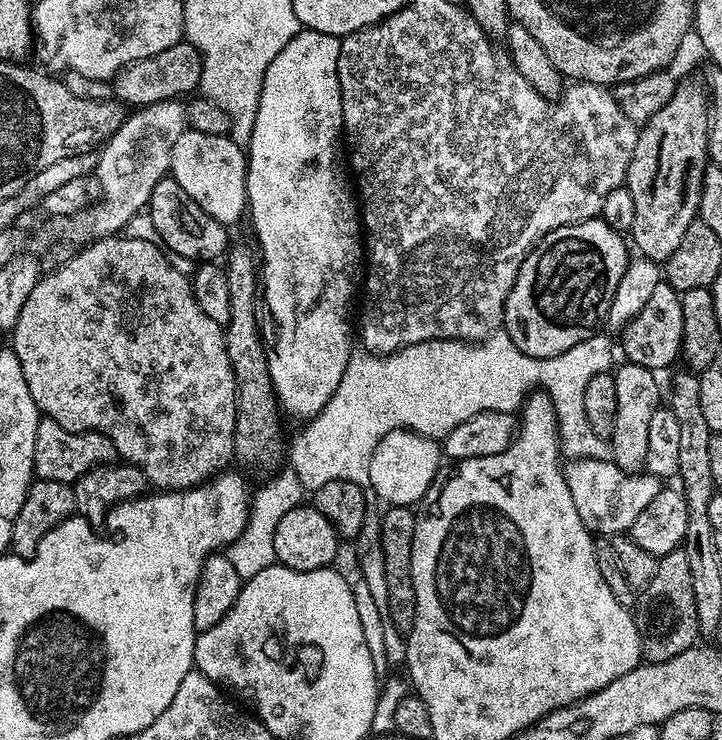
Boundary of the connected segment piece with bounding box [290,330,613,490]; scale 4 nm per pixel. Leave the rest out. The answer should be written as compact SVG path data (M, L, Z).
M497 330L493 332L492 335L479 342L469 342L466 340L431 340L430 342L418 342L417 344L411 344L405 348L400 348L396 352L391 352L388 356L377 356L363 350L357 351L350 358L350 362L342 374L342 382L338 382L338 390L334 390L330 402L326 402L326 406L322 406L322 410L319 414L307 421L307 423L301 427L304 429L302 429L293 440L290 440L290 467L298 474L302 486L306 490L315 490L326 486L326 482L338 482L339 480L342 482L354 482L355 484L361 485L363 480L370 474L370 458L374 458L374 450L378 446L378 442L382 442L382 438L386 434L390 434L395 428L407 428L418 433L419 436L442 438L446 434L450 434L450 430L454 430L454 426L462 426L462 422L466 422L466 418L474 418L474 414L482 414L483 412L515 413L517 409L523 405L529 392L540 389L548 393L548 397L552 399L554 404L556 421L562 430L563 455L567 457L569 461L611 460L611 443L609 443L605 437L594 434L594 430L590 427L589 420L586 419L586 406L582 402L586 394L586 382L590 382L590 378L594 378L598 373L608 372L609 369L613 367L612 356L608 353L612 344L606 337L600 335L601 334L593 334L589 340L578 342L578 346L574 346L554 358L534 358L533 356L522 354L522 350L518 350L518 346L514 346L514 342L508 337L508 333L503 330Z

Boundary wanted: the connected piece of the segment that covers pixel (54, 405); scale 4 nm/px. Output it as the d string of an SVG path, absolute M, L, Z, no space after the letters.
M117 234L93 240L83 245L78 250L80 252L70 257L65 264L64 261L57 263L55 268L45 271L34 290L30 290L30 298L26 298L22 314L18 314L18 322L10 330L10 347L14 354L18 354L18 362L22 362L22 374L26 374L30 398L34 398L47 419L58 422L58 426L71 432L106 434L110 442L114 442L117 457L123 463L133 464L142 470L153 489L185 492L188 488L207 484L212 477L221 475L231 465L228 463L233 463L236 446L236 379L230 366L230 356L226 354L224 328L214 322L214 318L206 318L206 314L202 314L192 293L191 279L187 275L183 276L171 264L173 261L165 255L159 243L128 235Z

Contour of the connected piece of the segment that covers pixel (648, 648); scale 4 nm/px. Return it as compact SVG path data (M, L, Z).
M683 547L675 548L670 554L659 557L658 571L639 593L634 615L636 629L640 635L640 651L645 661L654 664L666 662L697 643L696 636L699 637L701 631L698 626L698 610L694 608L694 582L690 579L690 562L686 558Z

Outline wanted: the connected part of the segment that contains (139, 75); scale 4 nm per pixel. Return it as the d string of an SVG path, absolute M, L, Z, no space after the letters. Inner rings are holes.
M175 44L170 46L170 50L162 50L162 54L150 54L150 58L142 58L124 65L110 81L112 95L119 103L133 109L145 108L154 102L191 97L199 89L203 61L200 51L193 44Z

